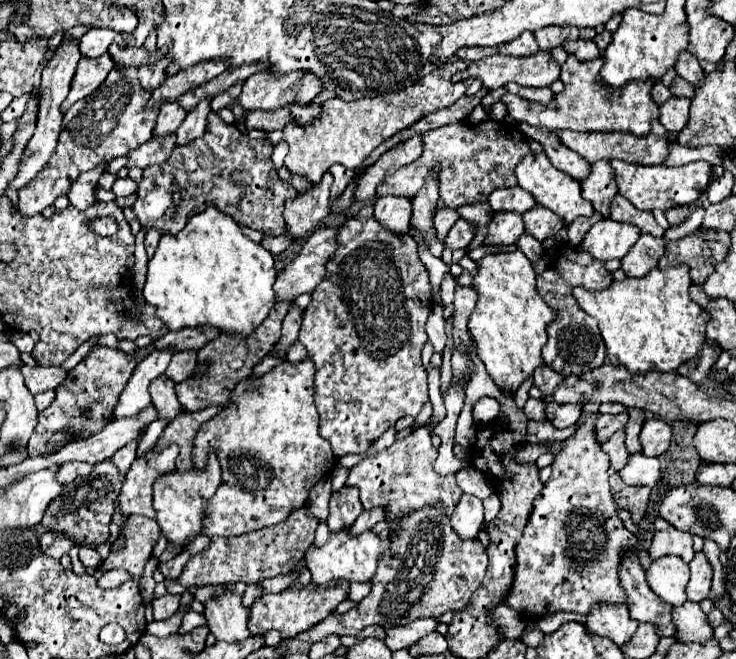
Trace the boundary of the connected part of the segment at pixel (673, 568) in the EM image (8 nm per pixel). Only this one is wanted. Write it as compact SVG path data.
M676 555L660 557L646 571L646 581L660 599L670 605L680 605L686 601L686 585L690 581L688 563Z

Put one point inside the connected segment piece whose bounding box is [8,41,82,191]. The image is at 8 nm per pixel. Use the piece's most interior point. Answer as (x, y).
(56, 77)

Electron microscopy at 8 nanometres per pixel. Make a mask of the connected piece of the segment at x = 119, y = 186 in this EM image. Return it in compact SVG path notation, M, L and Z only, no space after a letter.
M126 177L126 179L116 179L116 183L112 185L112 193L114 193L116 197L128 197L128 195L136 193L136 183L134 183L130 177Z

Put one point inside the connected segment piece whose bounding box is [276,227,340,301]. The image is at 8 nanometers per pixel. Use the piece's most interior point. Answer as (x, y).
(302, 274)

